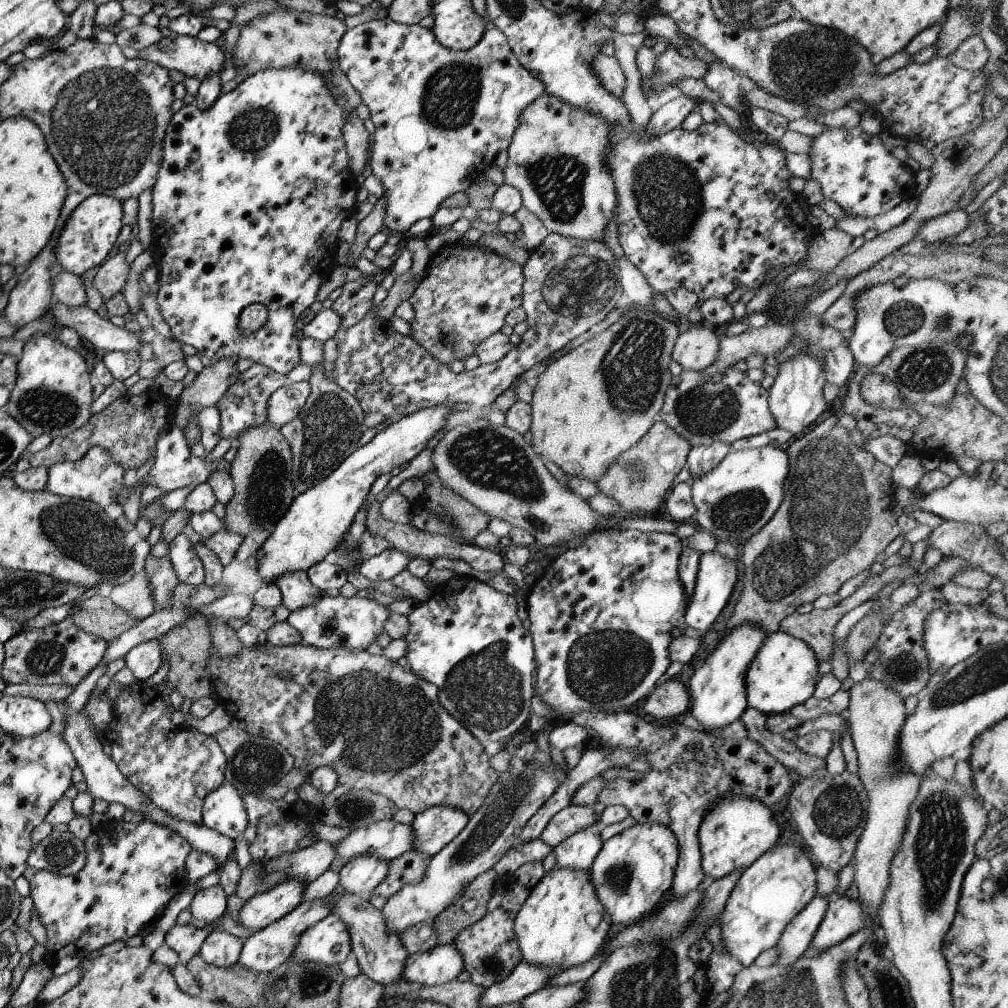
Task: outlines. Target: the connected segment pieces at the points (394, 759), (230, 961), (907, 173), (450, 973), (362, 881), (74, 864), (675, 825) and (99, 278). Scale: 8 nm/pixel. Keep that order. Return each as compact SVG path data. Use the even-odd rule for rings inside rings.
M262 640L256 645L253 648L242 646L242 651L231 658L220 659L215 653L208 657L205 672L210 680L211 696L213 696L216 704L225 705L225 710L231 718L243 720L246 724L245 730L249 734L258 735L280 744L294 758L293 766L305 769L308 778L315 767L329 765L334 768L333 771L338 776L338 783L331 792L316 796L311 789L308 778L295 790L303 804L309 806L314 803L321 811L324 811L333 804L336 798L351 789L367 789L382 794L391 800L398 810L409 809L413 814L423 812L427 807L449 805L461 809L470 817L483 804L491 785L497 780L498 773L487 764L488 758L483 751L483 744L441 706L437 696L438 688L433 683L415 676L411 671L403 672L395 661L386 659L383 655L371 655L366 650L346 651L343 647L340 649L318 649L314 646L301 644L274 647ZM278 672L287 672L289 678L287 680L280 679L277 676Z
M211 931L197 955L207 964L228 967L237 964L243 943L242 939L225 931Z
M859 126L847 130L832 128L811 138L811 150L808 152L811 161L809 178L819 183L822 198L833 200L845 215L873 218L877 214L885 214L903 200L905 189L914 184L914 173L891 156L876 135L868 136Z
M437 944L429 950L411 953L405 961L402 978L410 984L435 986L453 981L463 970L463 959L454 944Z
M372 854L350 858L338 872L338 890L366 898L385 878L388 862Z
M51 831L39 842L32 843L26 866L56 875L74 875L83 868L86 859L84 842L69 831Z
M624 710L583 711L574 715L570 721L585 728L590 726L593 732L601 738L603 746L611 748L635 747L640 754L637 759L643 760L645 757L649 761L651 771L647 774L644 773L643 780L628 782L619 777L614 780L609 779L598 794L596 802L606 807L611 805L626 807L628 815L639 824L650 821L665 822L665 825L675 835L679 851L671 883L673 897L682 897L686 892L699 886L705 878L700 865L697 829L709 803L712 803L716 798L735 793L753 797L764 805L771 806L785 793L789 793L792 785L789 776L787 776L788 770L748 736L742 739L717 739L706 735L703 730L692 731L684 725L676 726L674 729L673 727L655 727L655 725L643 721L641 717Z
M117 251L115 255L109 255L101 264L93 276L93 282L97 292L101 295L104 304L123 289L128 272L128 264L125 261L125 253Z

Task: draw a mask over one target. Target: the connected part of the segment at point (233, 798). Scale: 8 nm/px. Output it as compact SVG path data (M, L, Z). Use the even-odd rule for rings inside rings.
M223 782L214 791L208 792L203 799L201 807L202 824L207 828L213 829L219 834L228 836L234 841L239 839L243 830L247 826L247 815L243 808L241 793L229 783Z

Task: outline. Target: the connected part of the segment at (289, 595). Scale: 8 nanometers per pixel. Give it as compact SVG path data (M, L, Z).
M305 571L286 573L278 577L273 583L280 590L282 605L289 612L308 607L315 603L319 597L323 597L320 595L320 590L311 584Z

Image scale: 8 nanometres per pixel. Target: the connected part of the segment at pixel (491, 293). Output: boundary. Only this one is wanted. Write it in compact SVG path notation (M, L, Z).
M463 240L439 248L430 255L425 274L413 294L408 298L414 315L409 321L410 337L422 346L439 364L447 365L451 360L462 362L474 355L474 348L488 336L499 332L505 315L520 306L522 301L522 268L501 255L487 251L476 244Z

